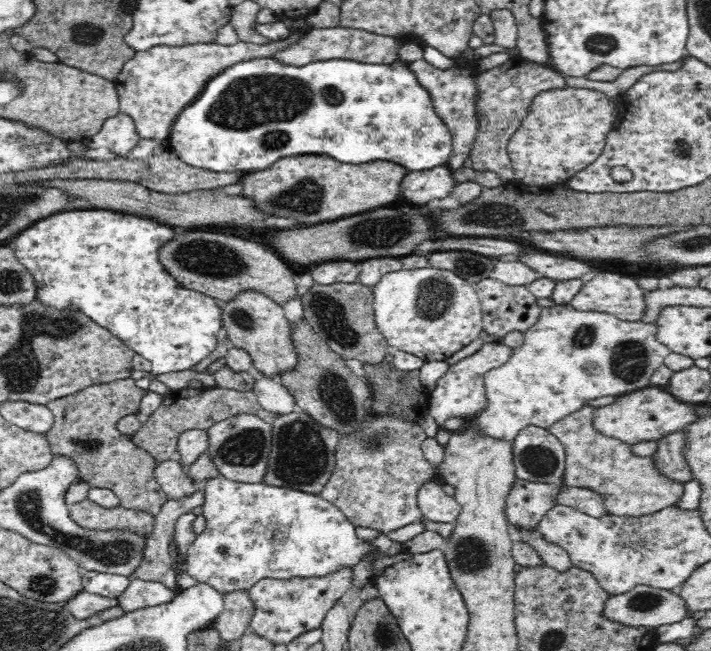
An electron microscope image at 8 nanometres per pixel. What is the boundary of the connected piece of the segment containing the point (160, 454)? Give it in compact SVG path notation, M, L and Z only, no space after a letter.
M187 387L169 392L160 407L143 418L140 430L132 438L139 448L149 453L155 460L165 461L176 457L177 443L182 432L192 429L207 431L216 422L234 418L238 414L256 415L269 422L280 416L280 413L262 408L254 391L238 391L218 387Z

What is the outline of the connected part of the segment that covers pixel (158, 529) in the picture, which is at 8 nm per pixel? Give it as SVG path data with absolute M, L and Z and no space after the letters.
M196 486L196 490L192 491L189 495L169 499L168 502L165 502L162 510L160 510L160 514L155 517L155 525L153 526L152 532L148 534L148 546L146 546L146 552L144 552L144 562L142 562L142 566L136 570L136 578L160 582L160 584L170 589L170 591L180 590L179 582L176 580L173 565L171 564L171 556L169 555L172 532L175 530L175 522L182 514L190 512L196 506L203 506L205 494L204 486Z

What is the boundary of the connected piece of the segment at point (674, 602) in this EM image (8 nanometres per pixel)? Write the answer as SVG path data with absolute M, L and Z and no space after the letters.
M638 586L630 592L610 595L604 603L601 615L608 620L632 628L655 629L669 625L687 617L687 605L676 592L664 591L648 586Z

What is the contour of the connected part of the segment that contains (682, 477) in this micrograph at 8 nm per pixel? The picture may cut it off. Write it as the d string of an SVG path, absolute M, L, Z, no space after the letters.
M681 431L670 433L660 439L658 451L653 455L662 473L683 483L692 479L687 462L682 455L684 444L686 440Z

